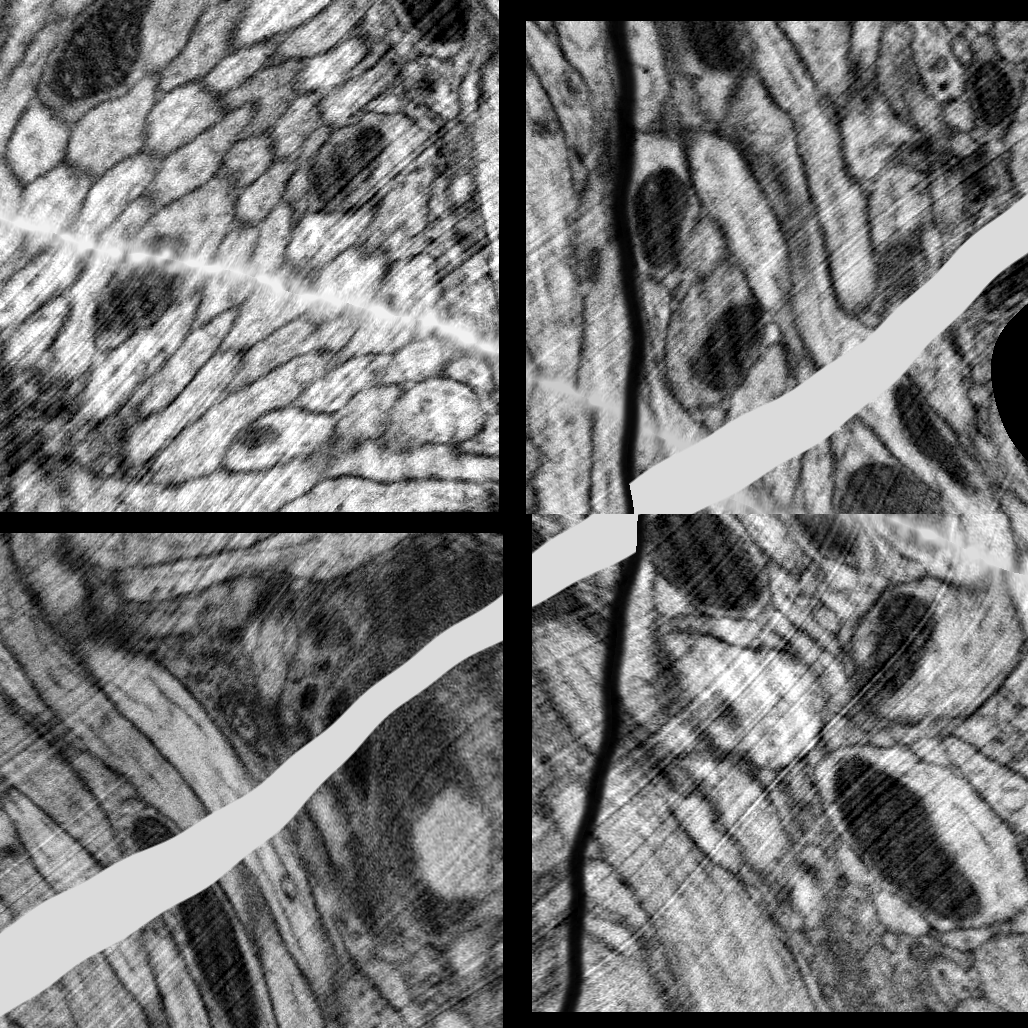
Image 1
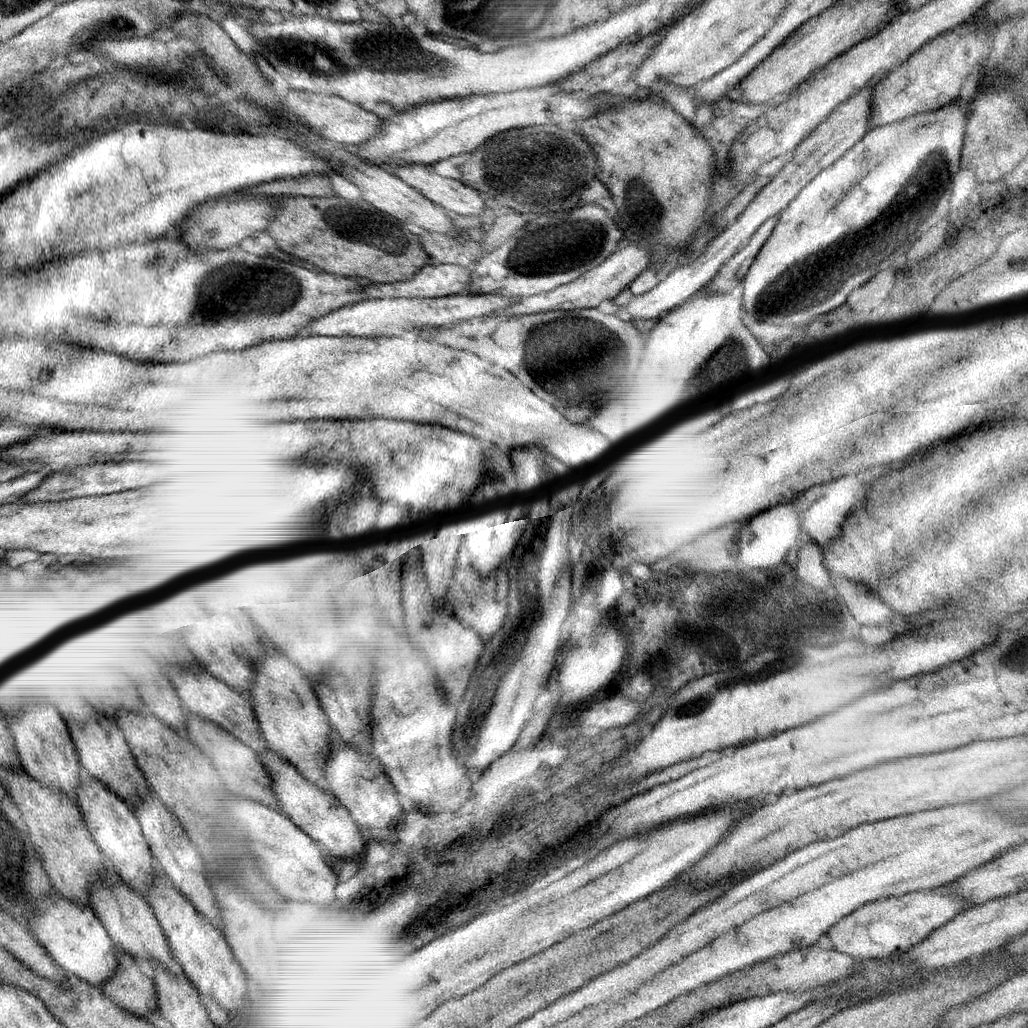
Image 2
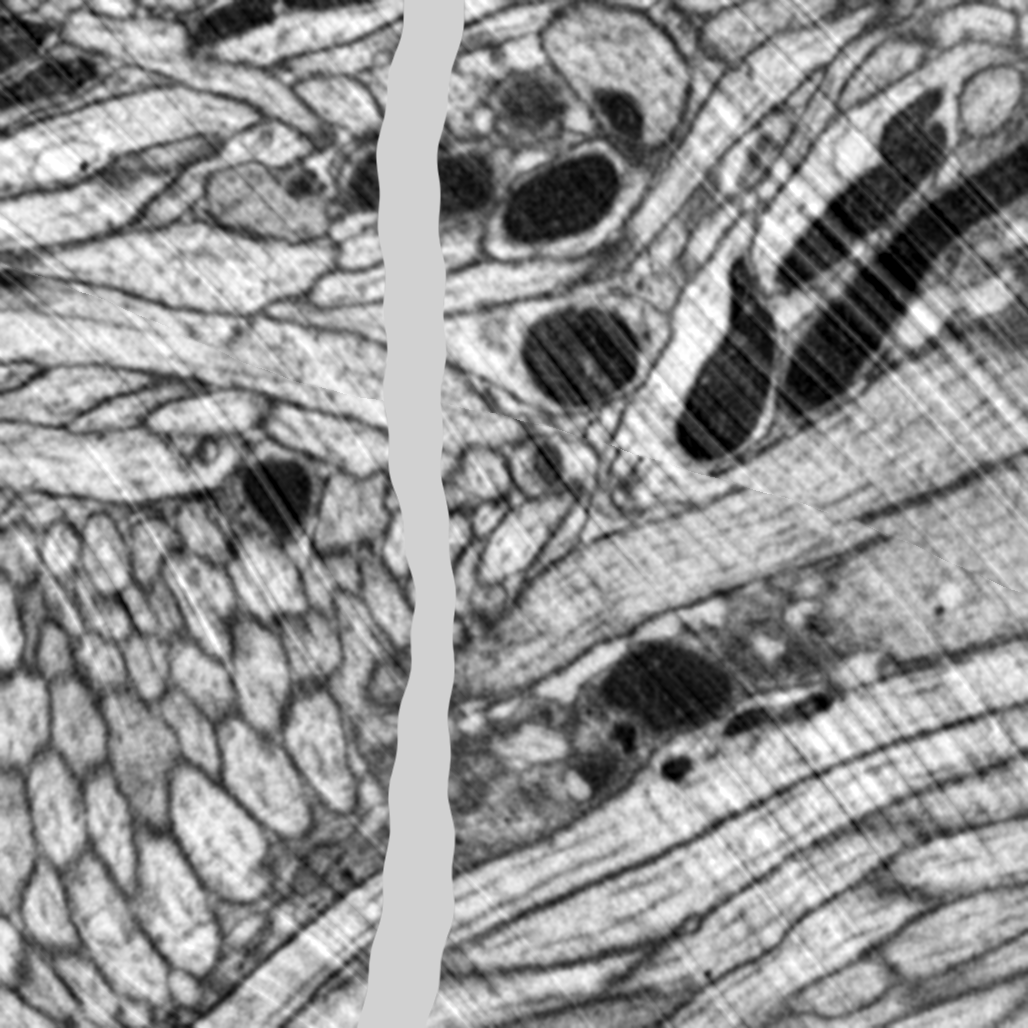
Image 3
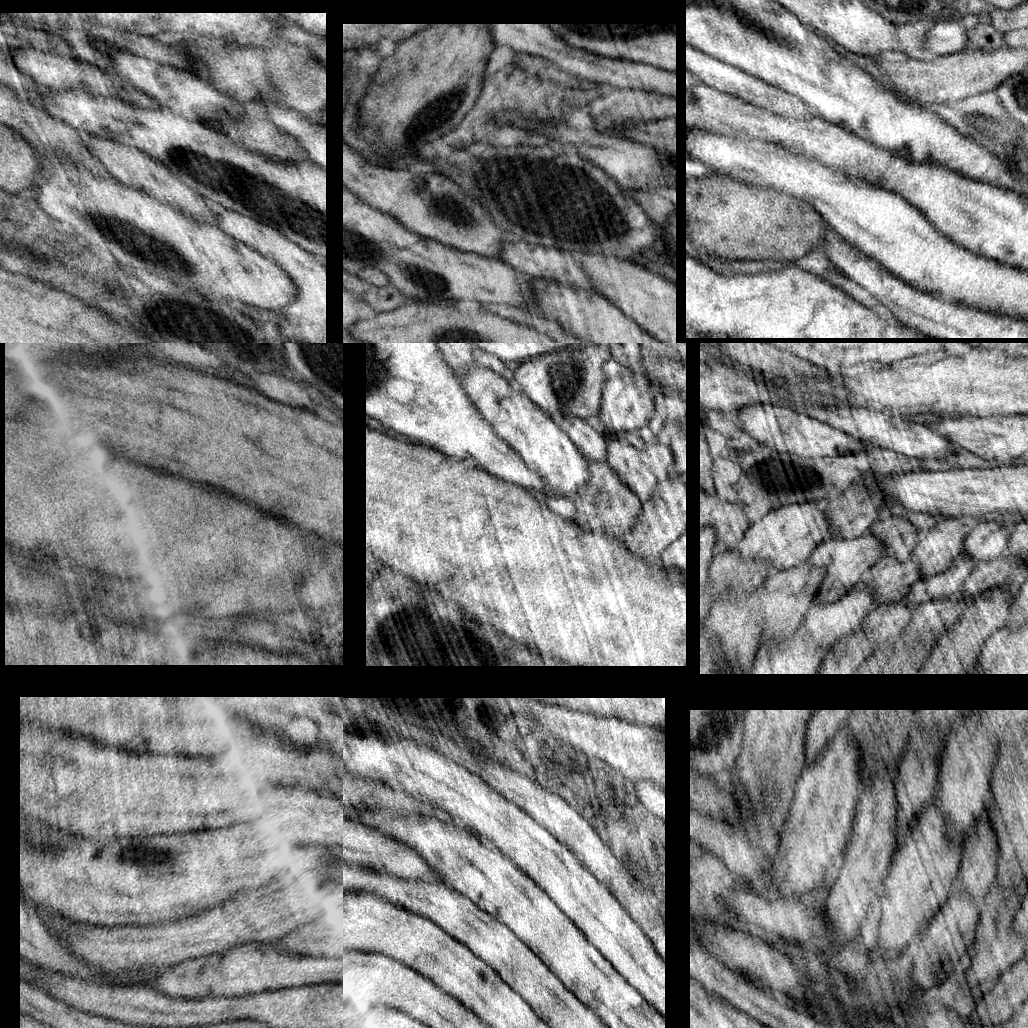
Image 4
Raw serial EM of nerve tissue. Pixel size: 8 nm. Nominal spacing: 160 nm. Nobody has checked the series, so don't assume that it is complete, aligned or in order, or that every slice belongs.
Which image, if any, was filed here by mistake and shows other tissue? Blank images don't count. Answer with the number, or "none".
none

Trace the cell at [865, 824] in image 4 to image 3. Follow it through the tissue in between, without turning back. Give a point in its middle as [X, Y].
[168, 902]

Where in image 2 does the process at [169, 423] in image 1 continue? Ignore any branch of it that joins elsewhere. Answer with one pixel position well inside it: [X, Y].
[358, 783]

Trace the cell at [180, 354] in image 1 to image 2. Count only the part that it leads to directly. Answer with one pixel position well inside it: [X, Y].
[317, 812]

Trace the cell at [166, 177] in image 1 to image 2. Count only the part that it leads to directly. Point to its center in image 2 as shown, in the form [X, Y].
[102, 748]

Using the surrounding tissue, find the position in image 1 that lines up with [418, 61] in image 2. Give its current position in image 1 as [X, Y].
[955, 405]

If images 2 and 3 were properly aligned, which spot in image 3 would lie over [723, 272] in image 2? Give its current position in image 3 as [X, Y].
[735, 236]

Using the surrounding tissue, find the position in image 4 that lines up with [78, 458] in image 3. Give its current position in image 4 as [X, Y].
[976, 489]

